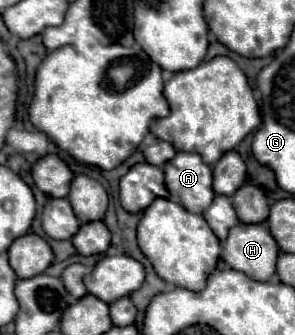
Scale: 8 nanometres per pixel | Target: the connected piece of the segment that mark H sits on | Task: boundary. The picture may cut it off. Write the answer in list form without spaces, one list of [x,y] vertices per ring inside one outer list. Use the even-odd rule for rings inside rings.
[[[239,223],[231,227],[223,249],[223,259],[231,269],[241,271],[255,281],[269,281],[275,273],[277,257],[279,247],[267,229],[267,223]]]

